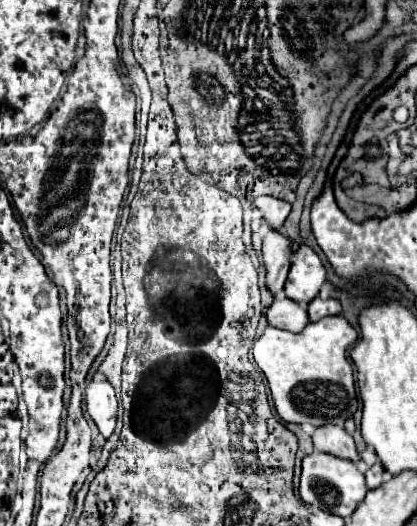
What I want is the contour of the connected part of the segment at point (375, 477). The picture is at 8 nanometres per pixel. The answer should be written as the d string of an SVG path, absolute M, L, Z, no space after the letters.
M376 462L374 466L370 466L366 470L366 484L368 484L368 488L378 488L384 482L384 476L386 476L386 472L382 470L380 462Z

